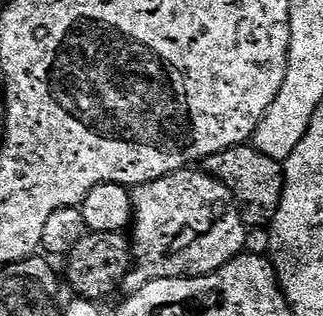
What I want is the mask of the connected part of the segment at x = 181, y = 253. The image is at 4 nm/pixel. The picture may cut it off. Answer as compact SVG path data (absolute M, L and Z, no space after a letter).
M185 168L132 190L132 225L130 249L134 265L124 276L125 291L140 290L155 278L197 278L222 268L232 258L245 253L249 227L244 224L241 203L226 188L224 182L212 177L203 169Z

